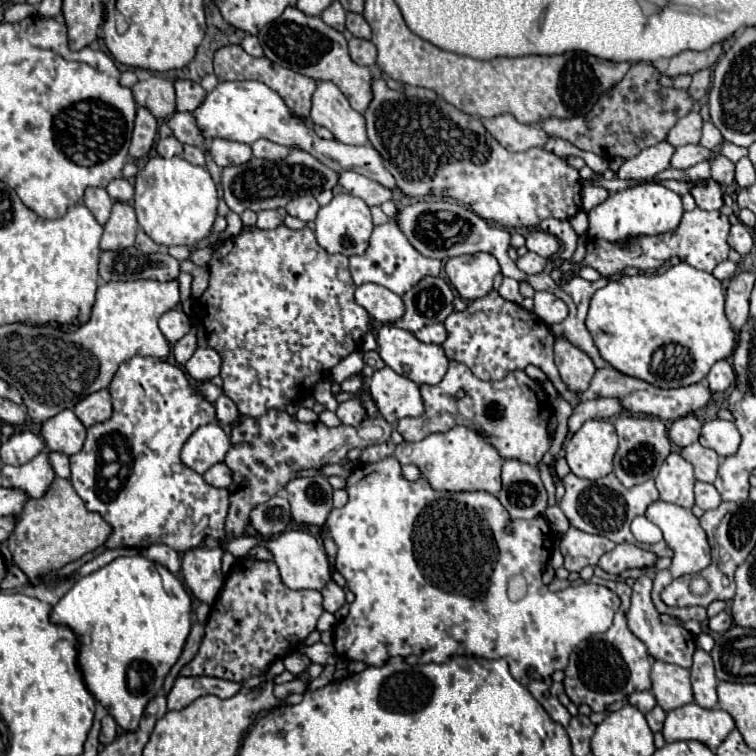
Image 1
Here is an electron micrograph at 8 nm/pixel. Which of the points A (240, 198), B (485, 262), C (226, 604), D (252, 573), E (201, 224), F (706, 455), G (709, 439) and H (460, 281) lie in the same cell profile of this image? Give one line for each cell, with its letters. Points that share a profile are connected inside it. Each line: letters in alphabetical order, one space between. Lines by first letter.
A
B H
C D
E
F
G

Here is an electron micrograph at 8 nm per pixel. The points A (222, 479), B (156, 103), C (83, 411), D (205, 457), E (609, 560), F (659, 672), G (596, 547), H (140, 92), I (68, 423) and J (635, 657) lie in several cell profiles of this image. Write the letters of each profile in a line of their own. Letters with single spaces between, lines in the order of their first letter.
A
B H
C
D
E
F
G
I
J

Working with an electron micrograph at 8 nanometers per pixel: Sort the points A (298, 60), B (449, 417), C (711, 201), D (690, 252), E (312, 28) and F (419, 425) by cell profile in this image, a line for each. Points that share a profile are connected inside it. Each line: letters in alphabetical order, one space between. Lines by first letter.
A E
B F
C
D

